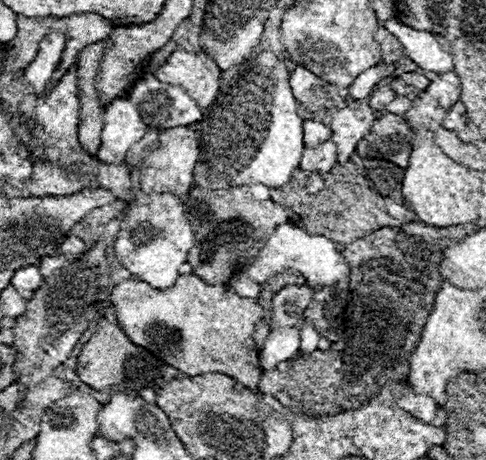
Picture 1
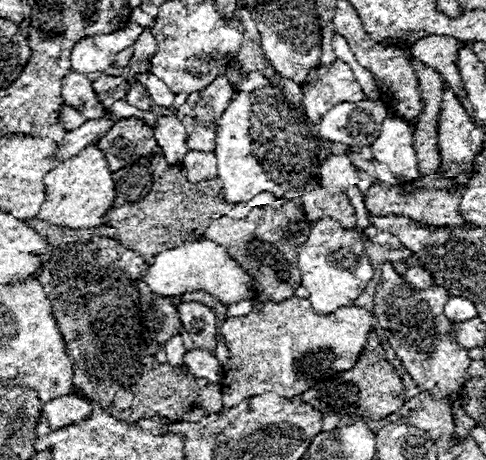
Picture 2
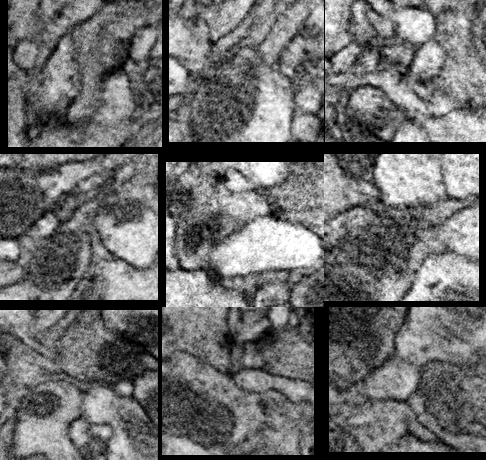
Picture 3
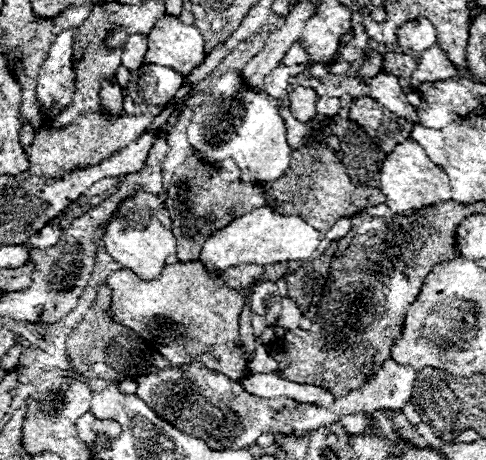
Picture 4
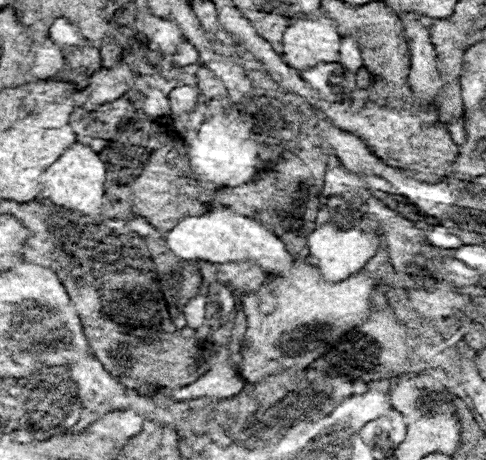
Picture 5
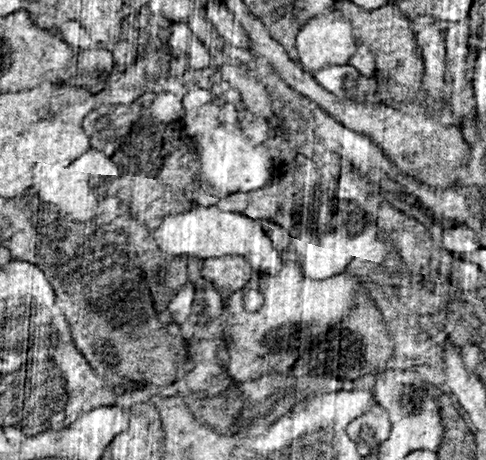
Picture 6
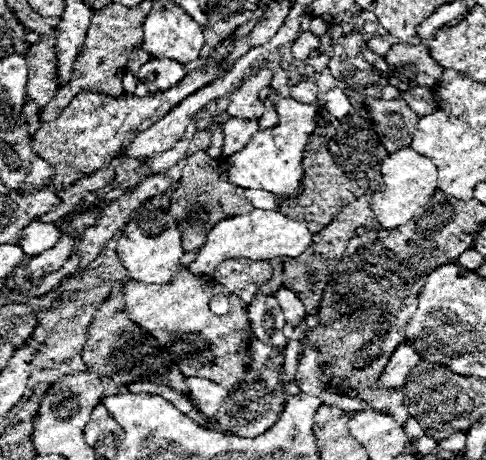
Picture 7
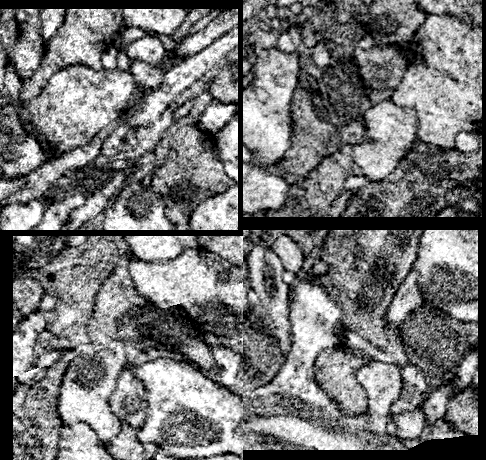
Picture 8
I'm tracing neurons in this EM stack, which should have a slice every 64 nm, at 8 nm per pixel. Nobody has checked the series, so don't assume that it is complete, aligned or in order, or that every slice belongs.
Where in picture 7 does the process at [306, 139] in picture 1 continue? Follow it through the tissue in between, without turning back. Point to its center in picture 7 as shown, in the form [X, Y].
[306, 92]

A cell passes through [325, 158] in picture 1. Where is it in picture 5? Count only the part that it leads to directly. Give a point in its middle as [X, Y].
[203, 112]

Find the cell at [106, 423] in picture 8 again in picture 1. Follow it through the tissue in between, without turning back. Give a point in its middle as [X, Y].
[62, 446]

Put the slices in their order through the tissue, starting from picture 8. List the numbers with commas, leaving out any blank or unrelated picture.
8, 7, 6, 5, 4, 3, 2, 1

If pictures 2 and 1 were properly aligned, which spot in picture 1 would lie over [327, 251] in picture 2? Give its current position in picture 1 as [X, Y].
[163, 227]

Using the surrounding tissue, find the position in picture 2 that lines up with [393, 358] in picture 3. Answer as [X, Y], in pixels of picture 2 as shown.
[72, 388]

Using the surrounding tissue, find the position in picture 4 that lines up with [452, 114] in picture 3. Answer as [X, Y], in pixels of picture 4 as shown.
[452, 126]

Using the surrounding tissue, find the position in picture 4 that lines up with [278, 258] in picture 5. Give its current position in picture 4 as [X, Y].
[207, 258]

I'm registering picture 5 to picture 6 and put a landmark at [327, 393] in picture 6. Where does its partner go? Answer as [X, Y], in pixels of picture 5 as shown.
[341, 396]

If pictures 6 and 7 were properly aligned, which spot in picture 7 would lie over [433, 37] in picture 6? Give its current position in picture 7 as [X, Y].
[66, 34]

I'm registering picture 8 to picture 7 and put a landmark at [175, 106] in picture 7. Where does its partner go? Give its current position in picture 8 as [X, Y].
[157, 83]

